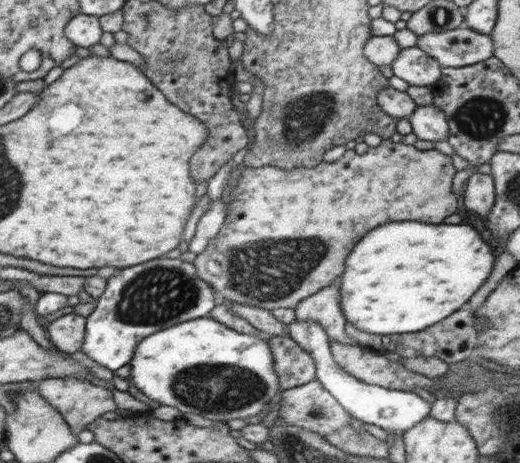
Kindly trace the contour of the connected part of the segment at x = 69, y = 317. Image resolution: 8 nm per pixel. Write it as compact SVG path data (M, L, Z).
M71 312L51 323L44 323L47 337L61 352L81 351L81 344L85 338L86 317Z

